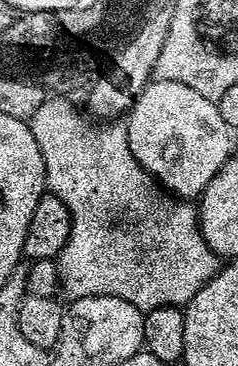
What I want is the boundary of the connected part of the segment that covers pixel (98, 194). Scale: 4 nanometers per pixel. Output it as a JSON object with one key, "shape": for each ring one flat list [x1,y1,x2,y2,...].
{"shape":[[53,100,53,104,48,104,35,111,35,115,29,118,29,130,31,135,35,135,35,143,39,143,43,163,45,164,45,184,48,192,54,193,63,203,67,203,67,211,71,211,71,235,67,235,67,243,63,251,57,256,57,270,61,276,60,292,66,293,66,298,90,297,91,295,111,295,131,303,135,308,148,311,155,307,164,305,176,305,184,307,209,280,216,275,219,268,219,256,216,251,208,246,207,240,201,233,198,221,198,206,185,199,178,199,170,195,166,190,160,188,152,173,149,173,135,159,135,155,129,146,129,136,125,130,125,125,121,123,94,123,84,112,80,113,72,100]]}

